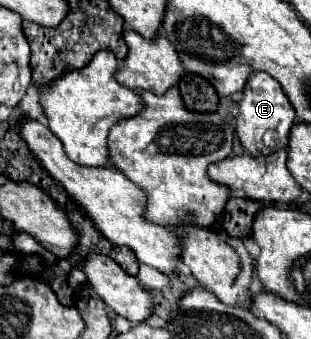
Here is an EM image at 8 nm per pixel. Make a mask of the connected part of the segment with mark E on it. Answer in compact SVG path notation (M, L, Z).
M265 72L253 74L249 82L243 88L243 98L239 100L239 114L237 114L237 136L243 144L243 148L251 156L267 156L275 150L285 148L289 140L289 130L295 122L295 110L289 102L289 98L283 94L281 84L273 80Z

